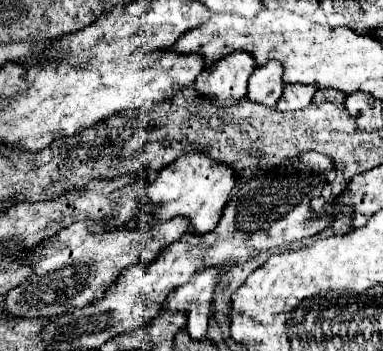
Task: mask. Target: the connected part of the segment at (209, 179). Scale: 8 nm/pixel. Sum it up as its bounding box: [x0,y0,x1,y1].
[149,151,239,233]

